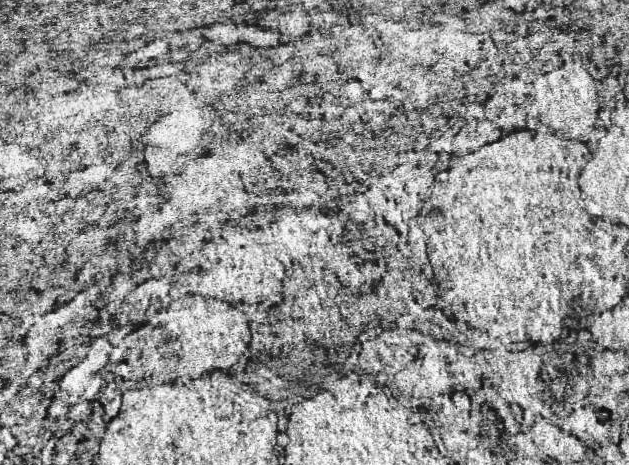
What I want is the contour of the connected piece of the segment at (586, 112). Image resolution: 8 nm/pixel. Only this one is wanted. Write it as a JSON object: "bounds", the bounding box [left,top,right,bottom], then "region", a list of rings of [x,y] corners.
{"bounds":[529,61,599,137],"region":[[[575,61],[561,63],[559,67],[539,75],[531,83],[529,103],[537,109],[539,121],[565,137],[581,137],[589,133],[597,121],[599,111],[599,79],[589,75],[589,71]]]}

